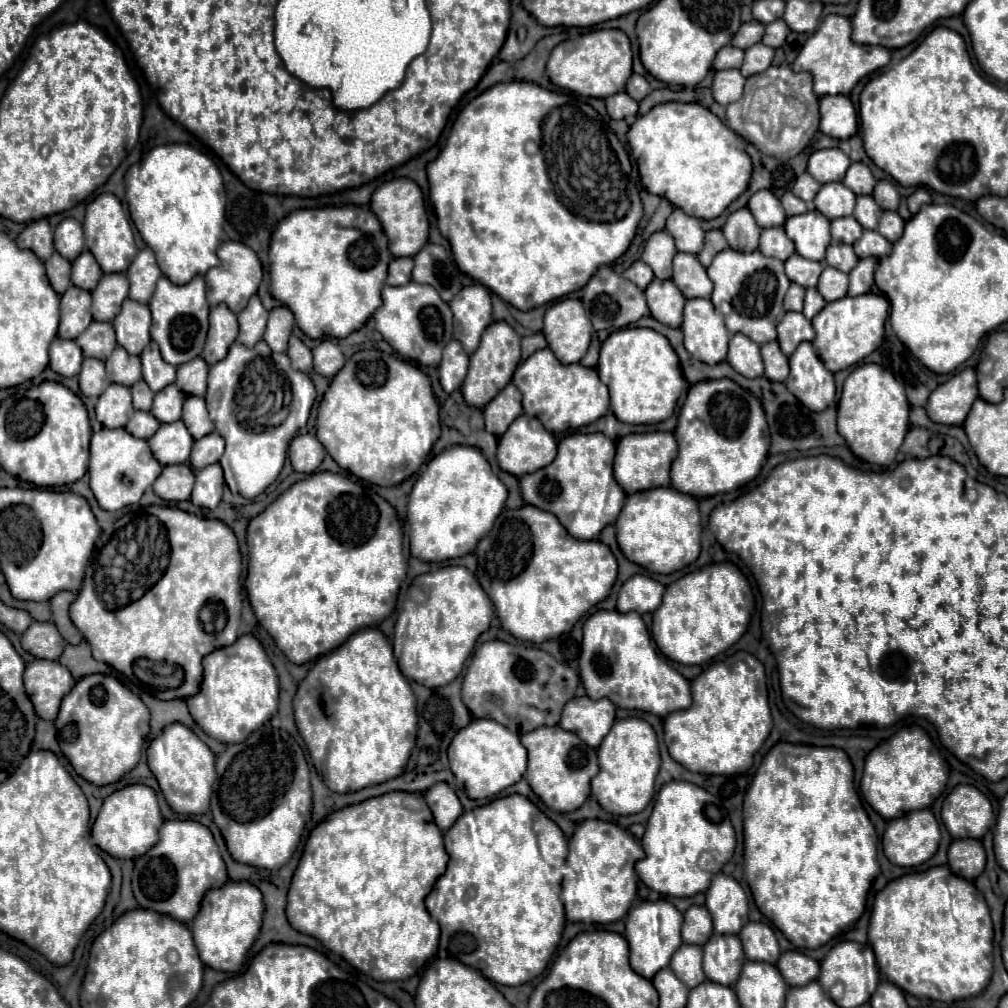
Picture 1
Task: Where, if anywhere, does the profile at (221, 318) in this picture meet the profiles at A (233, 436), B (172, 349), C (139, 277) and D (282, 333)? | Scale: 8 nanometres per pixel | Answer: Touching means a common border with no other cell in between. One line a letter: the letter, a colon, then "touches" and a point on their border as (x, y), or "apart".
A: touches (225, 355)
B: touches (207, 331)
C: apart
D: apart

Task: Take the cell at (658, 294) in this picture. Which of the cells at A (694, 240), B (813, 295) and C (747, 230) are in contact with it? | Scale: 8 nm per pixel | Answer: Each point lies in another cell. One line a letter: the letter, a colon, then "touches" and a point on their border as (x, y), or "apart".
A: apart
B: apart
C: apart

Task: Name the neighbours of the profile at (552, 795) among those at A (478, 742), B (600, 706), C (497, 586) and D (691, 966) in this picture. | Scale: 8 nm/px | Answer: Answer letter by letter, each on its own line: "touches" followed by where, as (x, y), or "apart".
A: touches (527, 754)
B: touches (577, 735)
C: apart
D: apart

